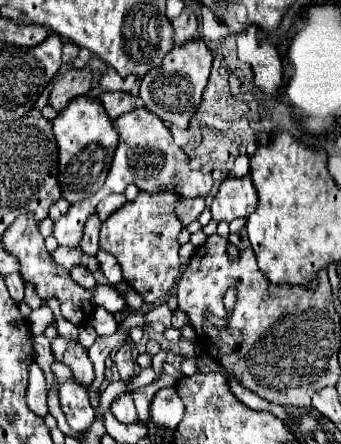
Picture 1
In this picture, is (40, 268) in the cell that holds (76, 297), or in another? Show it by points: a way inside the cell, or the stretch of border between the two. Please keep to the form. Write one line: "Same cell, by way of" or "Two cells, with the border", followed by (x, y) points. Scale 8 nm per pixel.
Same cell, by way of (64, 280), (46, 276)

